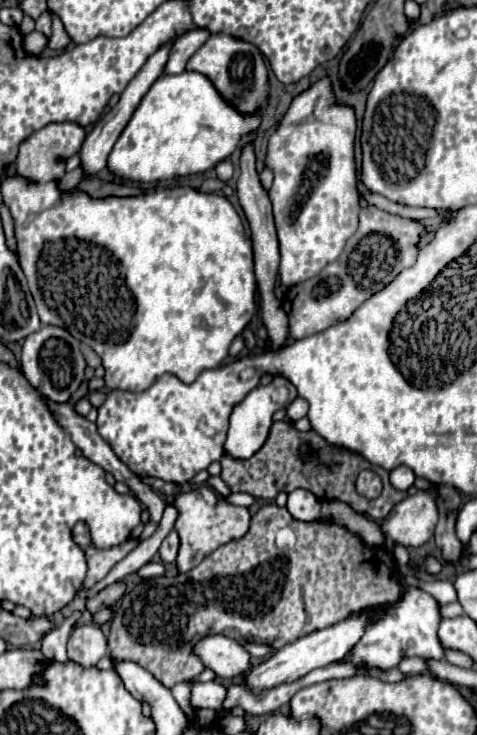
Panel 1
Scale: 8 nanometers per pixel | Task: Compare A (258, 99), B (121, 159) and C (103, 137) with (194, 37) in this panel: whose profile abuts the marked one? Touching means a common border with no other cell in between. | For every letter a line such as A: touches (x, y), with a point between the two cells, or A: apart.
A: touches (195, 51)
B: touches (173, 74)
C: touches (166, 58)

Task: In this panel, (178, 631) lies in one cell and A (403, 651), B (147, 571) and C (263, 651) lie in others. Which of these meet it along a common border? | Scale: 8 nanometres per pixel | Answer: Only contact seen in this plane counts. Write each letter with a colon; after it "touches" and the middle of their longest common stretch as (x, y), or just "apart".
A: touches (382, 603)
B: touches (154, 577)
C: touches (260, 643)

